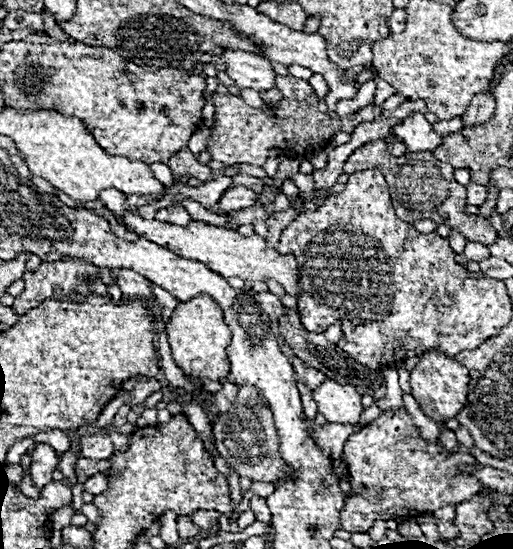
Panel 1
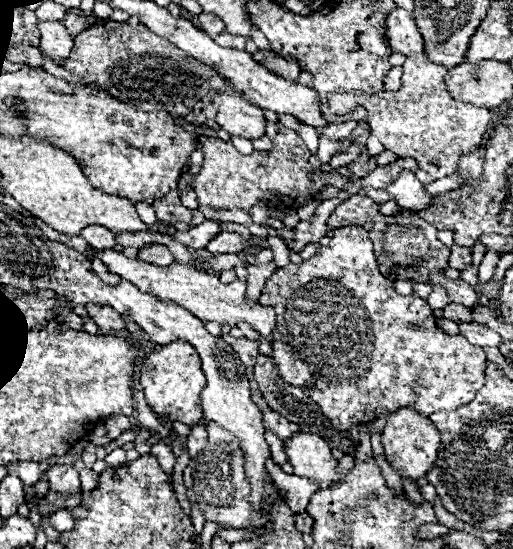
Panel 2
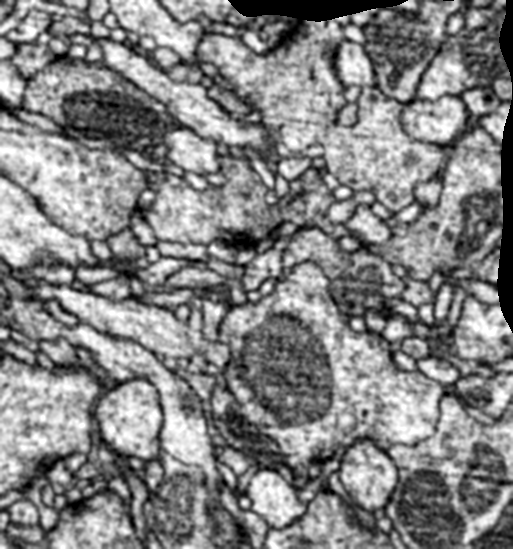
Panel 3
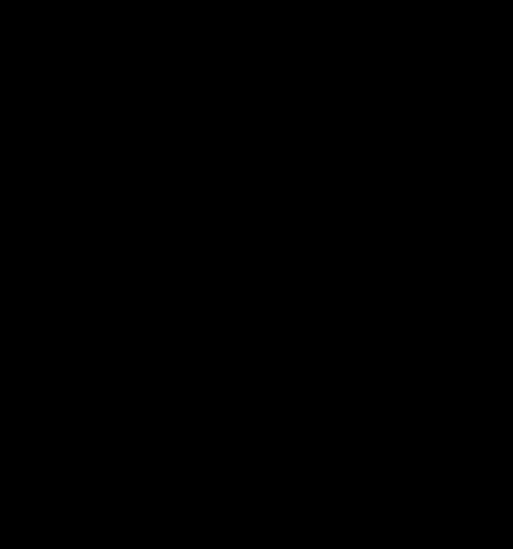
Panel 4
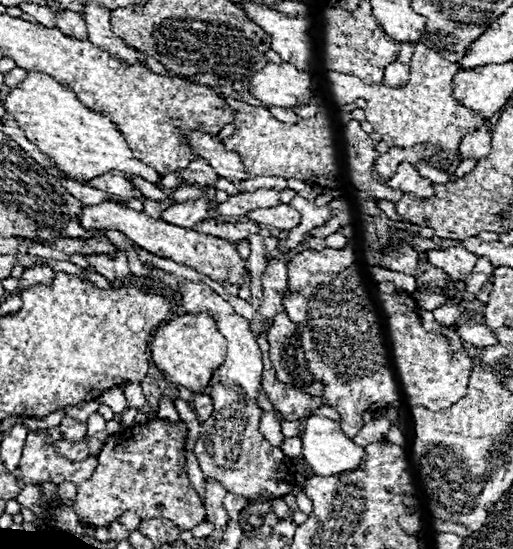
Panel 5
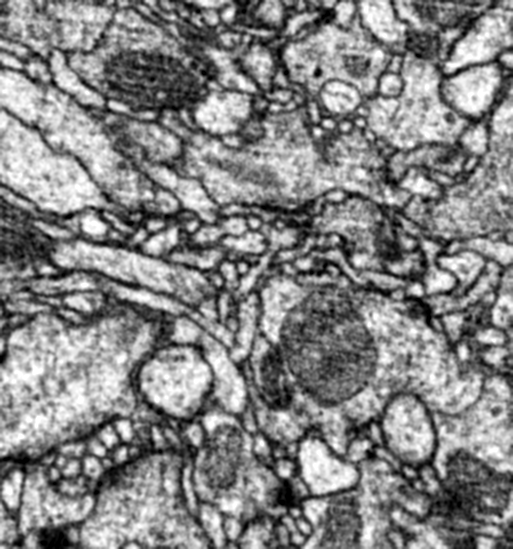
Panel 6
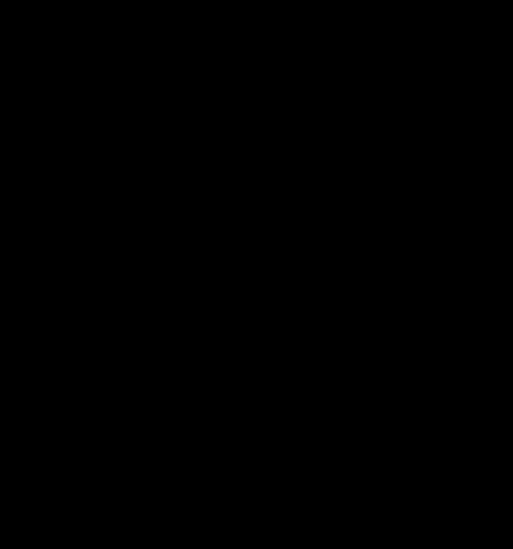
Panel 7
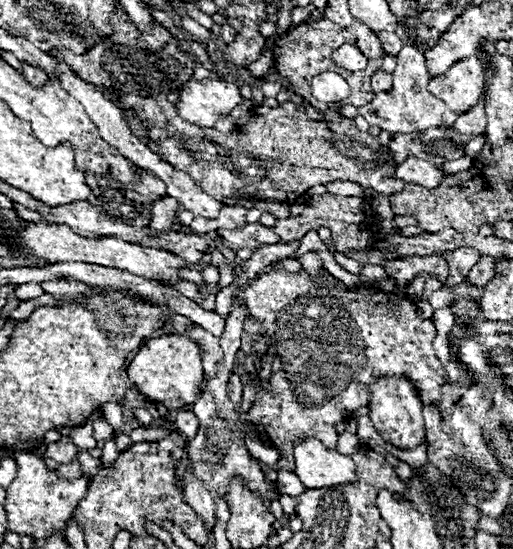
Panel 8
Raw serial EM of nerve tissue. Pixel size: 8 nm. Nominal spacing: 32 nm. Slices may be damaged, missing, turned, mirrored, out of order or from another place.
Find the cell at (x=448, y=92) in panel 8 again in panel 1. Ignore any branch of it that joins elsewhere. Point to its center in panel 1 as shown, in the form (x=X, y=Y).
(x=491, y=18)

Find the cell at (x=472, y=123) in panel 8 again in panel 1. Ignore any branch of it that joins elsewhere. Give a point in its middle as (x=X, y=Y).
(x=482, y=109)

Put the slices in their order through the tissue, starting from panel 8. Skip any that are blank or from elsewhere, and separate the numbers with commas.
8, 6, 5, 3, 2, 1

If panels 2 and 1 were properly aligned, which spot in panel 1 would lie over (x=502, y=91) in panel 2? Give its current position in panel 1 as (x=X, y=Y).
(x=506, y=26)

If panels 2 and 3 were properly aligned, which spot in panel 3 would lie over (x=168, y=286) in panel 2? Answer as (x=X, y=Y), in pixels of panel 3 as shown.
(x=125, y=323)

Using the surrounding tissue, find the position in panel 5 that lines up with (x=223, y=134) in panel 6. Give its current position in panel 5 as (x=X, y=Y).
(x=274, y=105)

